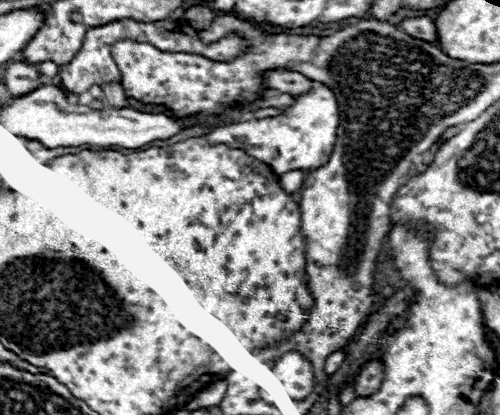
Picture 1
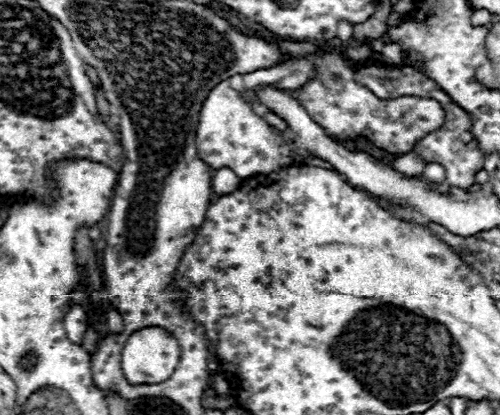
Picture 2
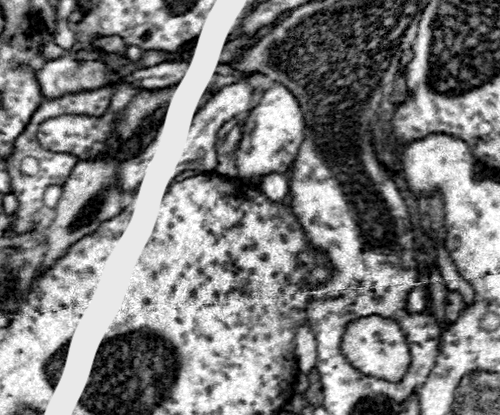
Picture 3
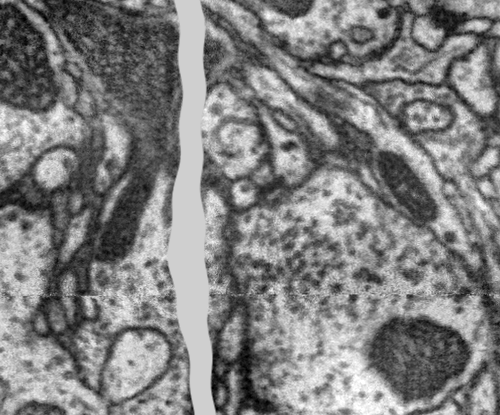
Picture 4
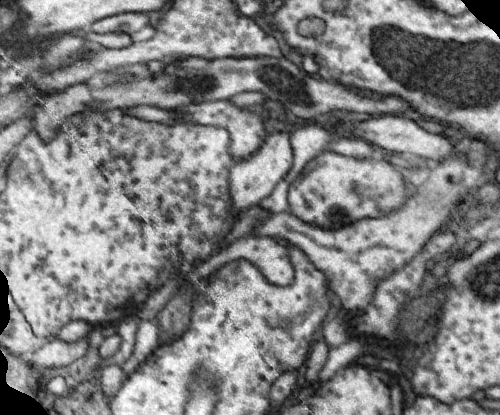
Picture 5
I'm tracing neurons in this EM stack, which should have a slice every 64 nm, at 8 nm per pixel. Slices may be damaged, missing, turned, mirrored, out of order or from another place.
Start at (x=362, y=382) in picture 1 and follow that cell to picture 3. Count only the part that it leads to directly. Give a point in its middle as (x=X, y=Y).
(x=453, y=307)

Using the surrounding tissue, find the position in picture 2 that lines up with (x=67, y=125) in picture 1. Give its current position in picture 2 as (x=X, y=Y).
(x=456, y=210)

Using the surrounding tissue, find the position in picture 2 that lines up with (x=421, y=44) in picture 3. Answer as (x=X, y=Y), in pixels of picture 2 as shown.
(x=72, y=59)

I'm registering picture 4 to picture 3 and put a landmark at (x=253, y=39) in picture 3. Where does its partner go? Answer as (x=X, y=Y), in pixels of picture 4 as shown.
(x=249, y=35)

